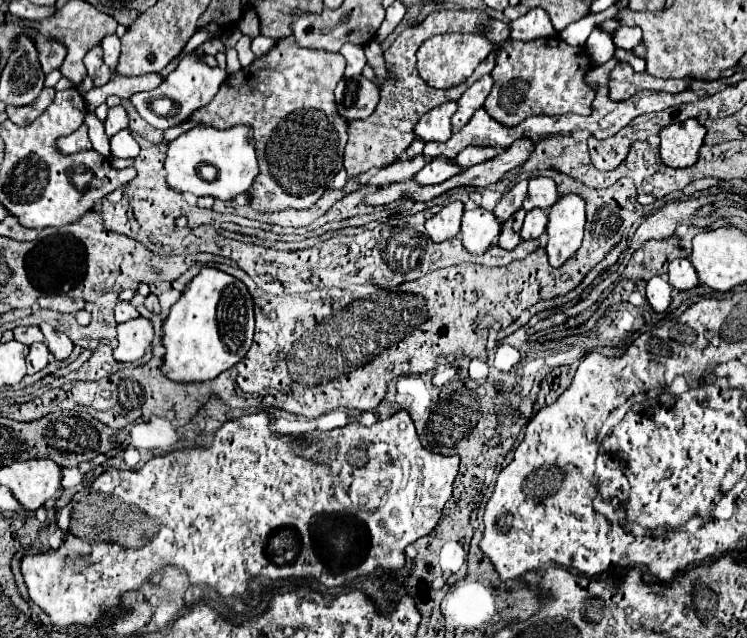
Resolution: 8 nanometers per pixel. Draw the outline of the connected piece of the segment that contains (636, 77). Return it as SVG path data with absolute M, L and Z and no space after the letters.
M616 65L610 73L608 87L610 87L612 101L624 101L642 89L682 93L682 89L688 89L690 81L692 81L690 77L674 79L674 81L662 81L662 79L650 77L648 73L636 73L630 65Z

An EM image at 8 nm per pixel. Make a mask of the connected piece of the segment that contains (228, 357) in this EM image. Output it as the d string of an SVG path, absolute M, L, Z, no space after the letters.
M204 267L182 293L182 297L172 305L164 325L162 325L162 345L166 347L166 355L162 359L162 373L176 383L196 383L216 379L222 371L234 367L250 349L254 337L254 303L242 281L236 277Z

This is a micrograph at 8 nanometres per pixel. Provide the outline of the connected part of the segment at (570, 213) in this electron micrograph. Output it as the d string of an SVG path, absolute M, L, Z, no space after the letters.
M566 195L552 205L548 211L548 263L552 267L562 267L578 249L584 235L584 199L578 195Z

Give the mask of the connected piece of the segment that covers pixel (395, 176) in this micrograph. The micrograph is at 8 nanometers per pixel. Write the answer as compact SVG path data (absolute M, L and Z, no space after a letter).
M418 155L416 159L408 161L408 159L395 161L388 167L380 169L380 171L372 176L365 184L371 185L388 185L393 182L410 179L412 175L416 175L422 165L426 163L426 159L422 155Z

